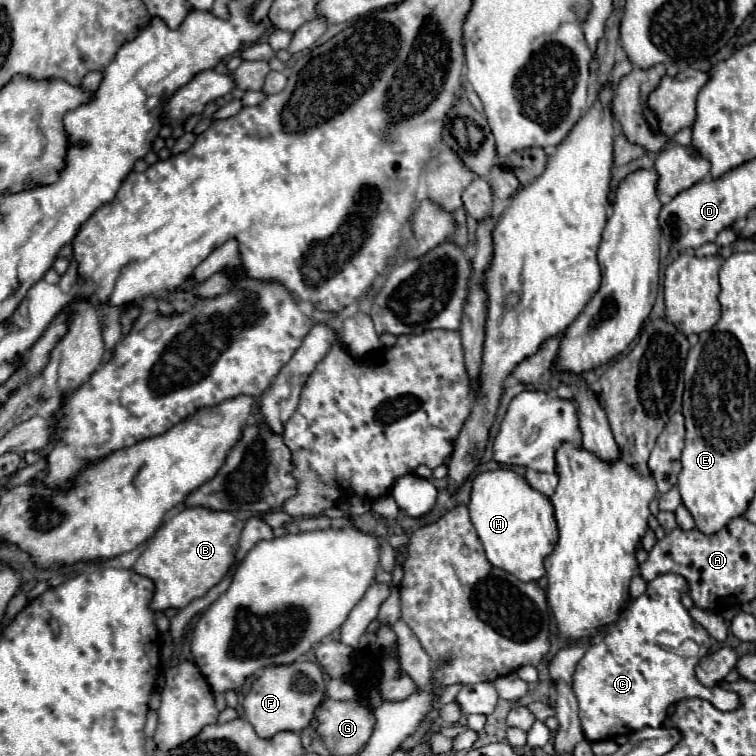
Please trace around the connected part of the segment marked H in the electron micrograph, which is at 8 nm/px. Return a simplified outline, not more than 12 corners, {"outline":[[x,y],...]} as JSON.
{"outline":[[502,467],[468,509],[486,557],[538,581],[558,541],[550,499]]}

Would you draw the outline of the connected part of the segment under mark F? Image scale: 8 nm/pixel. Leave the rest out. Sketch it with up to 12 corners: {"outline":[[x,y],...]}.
{"outline":[[316,663],[264,669],[244,719],[270,739],[302,731],[324,701]]}

